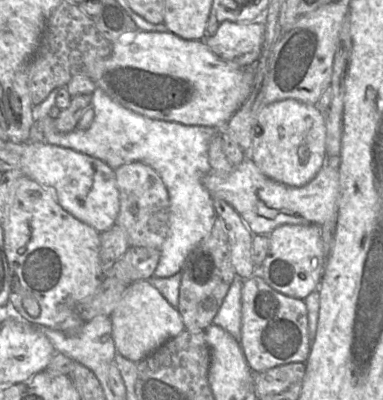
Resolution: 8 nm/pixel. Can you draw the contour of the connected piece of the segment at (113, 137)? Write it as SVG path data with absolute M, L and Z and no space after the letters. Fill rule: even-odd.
M98 86L92 94L91 107L94 119L89 128L75 128L62 133L56 129L54 119L47 115L36 120L41 136L50 144L98 158L114 170L122 165L141 162L159 174L168 191L170 212L168 232L153 276L171 277L182 270L187 256L210 234L214 225L217 215L213 198L202 179L211 172L209 144L215 136L221 135L222 128L183 125L145 117L114 101Z

